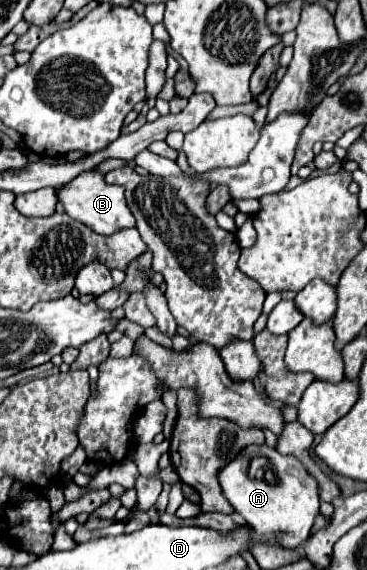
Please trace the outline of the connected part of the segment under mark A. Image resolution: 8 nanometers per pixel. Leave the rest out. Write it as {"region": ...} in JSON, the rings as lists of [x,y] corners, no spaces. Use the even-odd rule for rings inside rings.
{"region":[[[250,444],[242,448],[232,462],[218,470],[216,480],[224,498],[258,534],[284,532],[286,540],[292,542],[284,544],[284,548],[296,548],[308,540],[320,508],[320,492],[316,480],[306,472],[298,458],[284,456],[268,444]]]}

